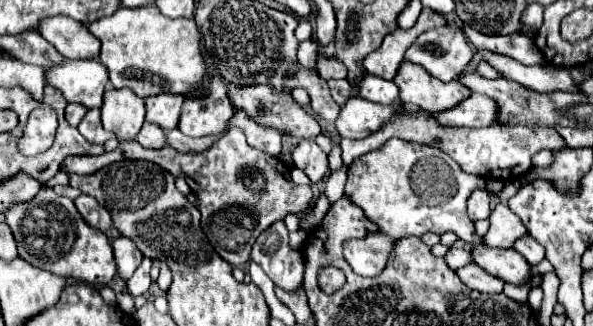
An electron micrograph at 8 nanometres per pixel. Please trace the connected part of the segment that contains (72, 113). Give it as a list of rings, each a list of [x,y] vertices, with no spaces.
[[[68,103],[68,107],[66,107],[66,121],[68,121],[72,127],[76,127],[76,125],[82,121],[84,115],[86,115],[86,107],[82,107],[82,105],[78,105],[78,103]]]

